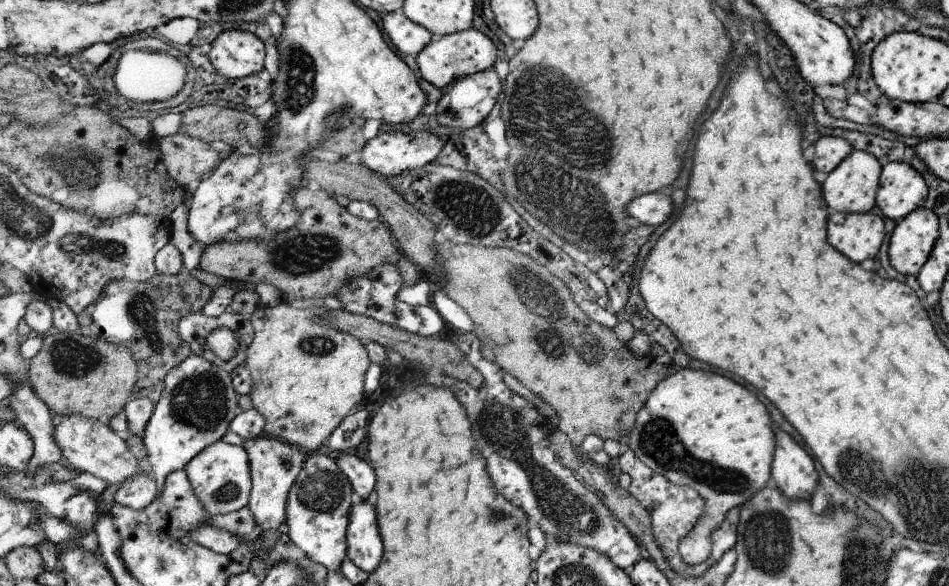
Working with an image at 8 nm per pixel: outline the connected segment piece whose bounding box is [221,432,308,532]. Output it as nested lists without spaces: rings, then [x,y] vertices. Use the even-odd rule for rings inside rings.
[[[229,432],[228,438],[222,438],[221,441],[246,448],[250,456],[252,487],[248,508],[254,512],[255,522],[263,528],[264,532],[283,530],[287,519],[290,491],[294,488],[296,478],[299,477],[306,464],[308,453],[298,446],[285,444],[273,437],[265,438],[264,435],[245,440],[236,433]]]

